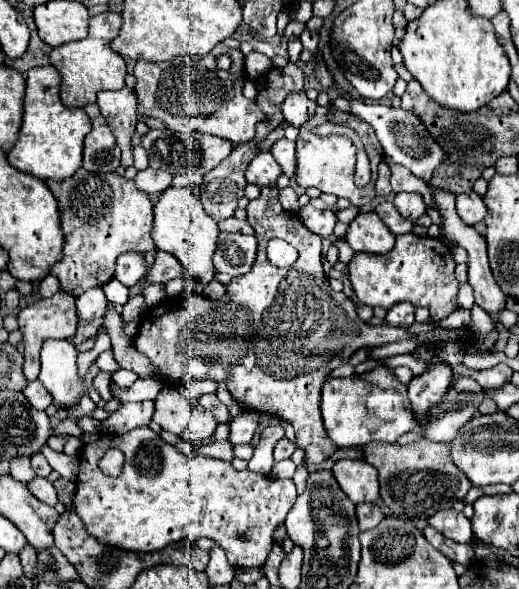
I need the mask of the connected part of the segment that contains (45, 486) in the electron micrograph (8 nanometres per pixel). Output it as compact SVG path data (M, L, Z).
M36 477L32 483L28 483L28 489L30 489L30 493L32 493L36 499L40 499L40 501L46 503L46 505L52 505L52 507L54 507L54 505L58 503L54 485L52 485L48 479L44 479L44 477Z

